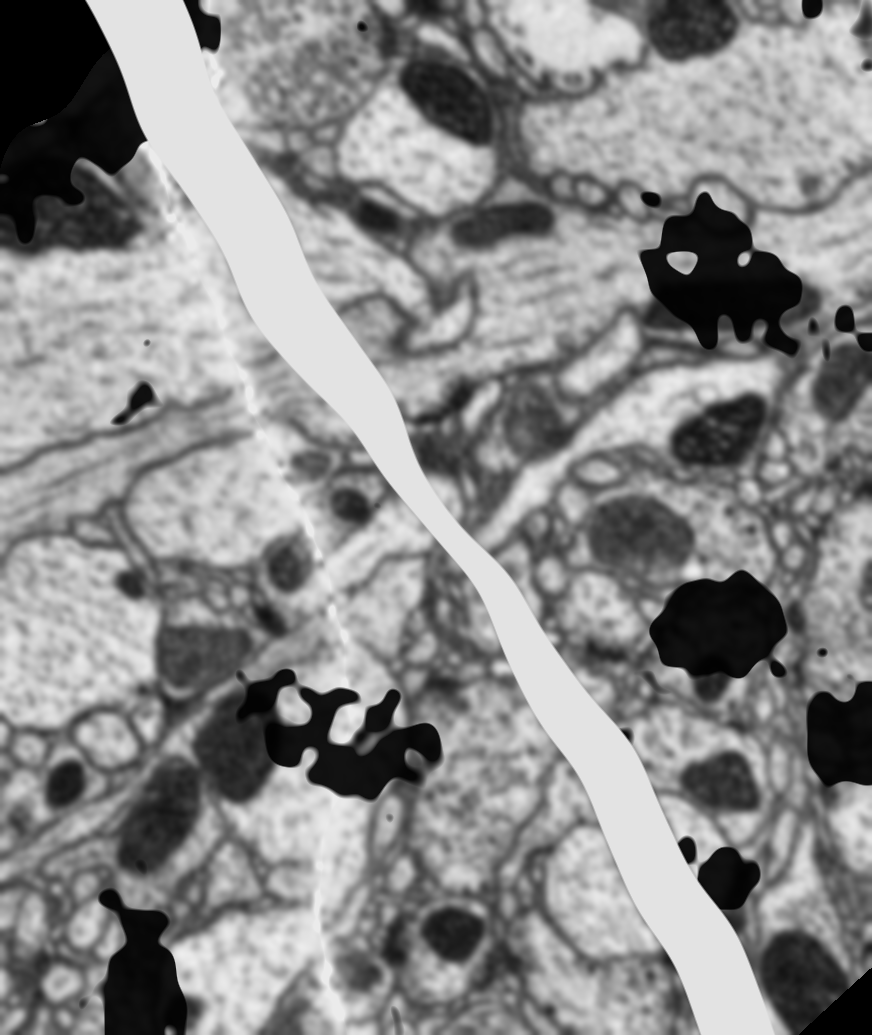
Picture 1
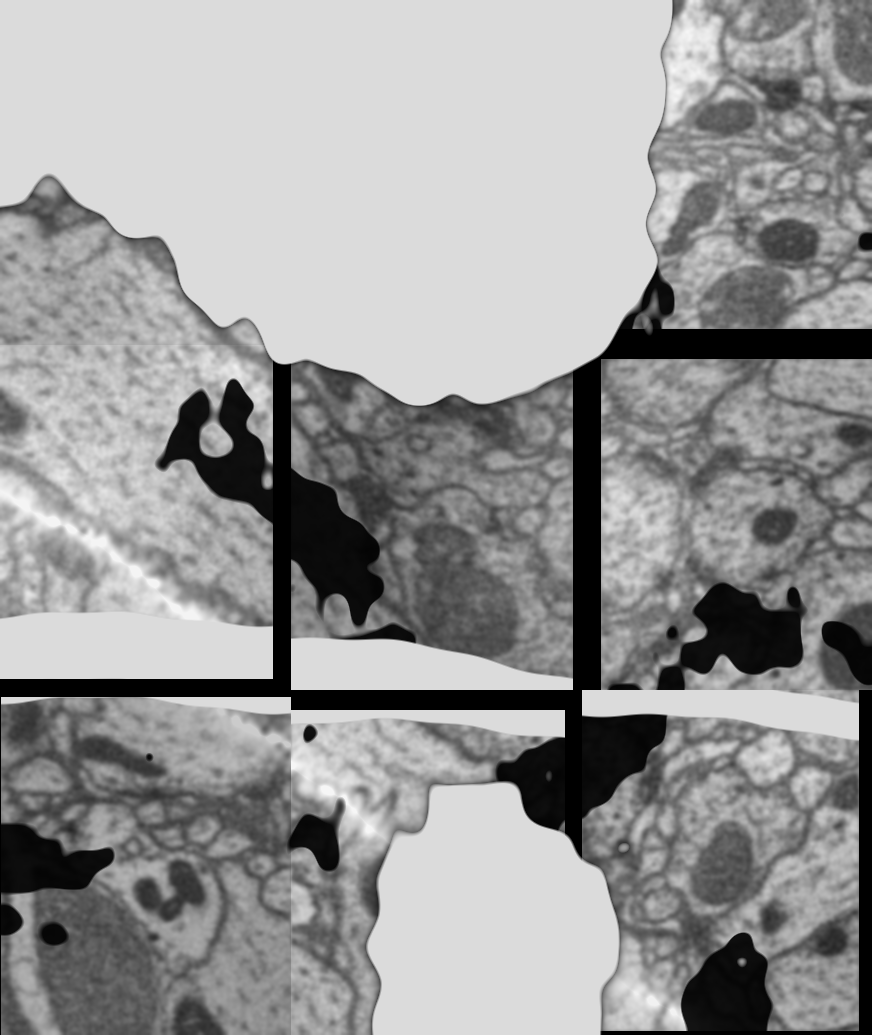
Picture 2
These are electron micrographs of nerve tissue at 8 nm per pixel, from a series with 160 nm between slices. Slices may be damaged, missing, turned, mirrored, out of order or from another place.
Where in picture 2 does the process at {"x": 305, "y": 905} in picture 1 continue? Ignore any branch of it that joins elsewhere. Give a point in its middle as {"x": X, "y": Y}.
{"x": 667, "y": 60}

